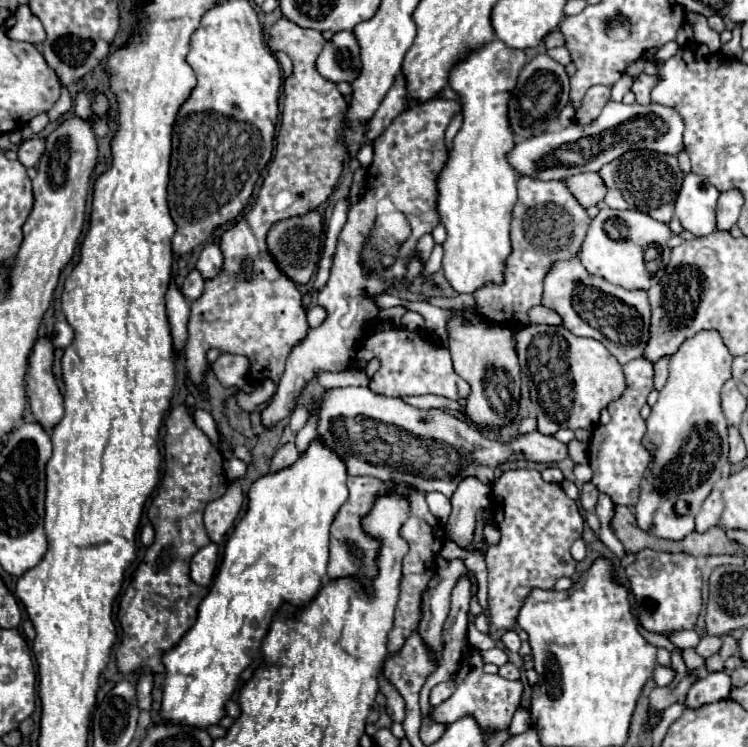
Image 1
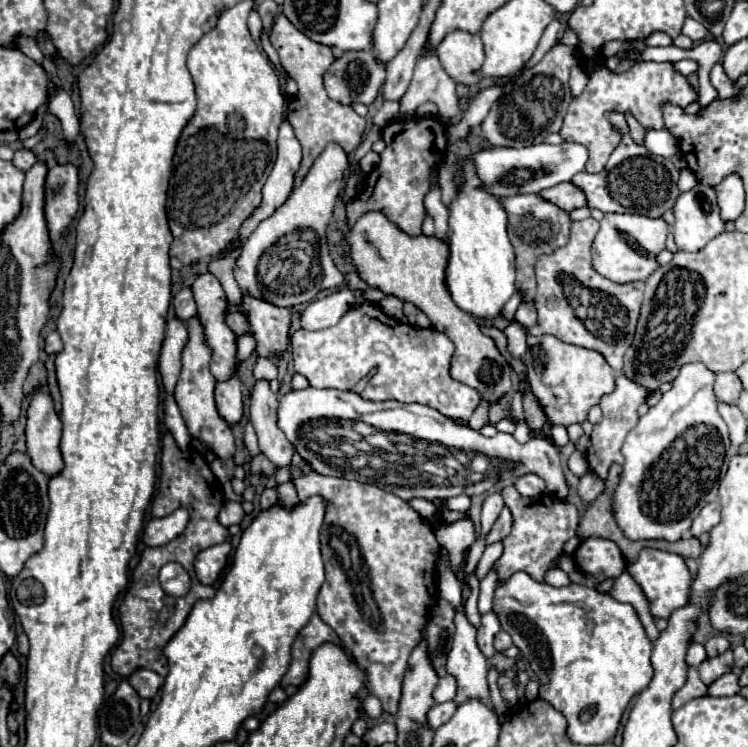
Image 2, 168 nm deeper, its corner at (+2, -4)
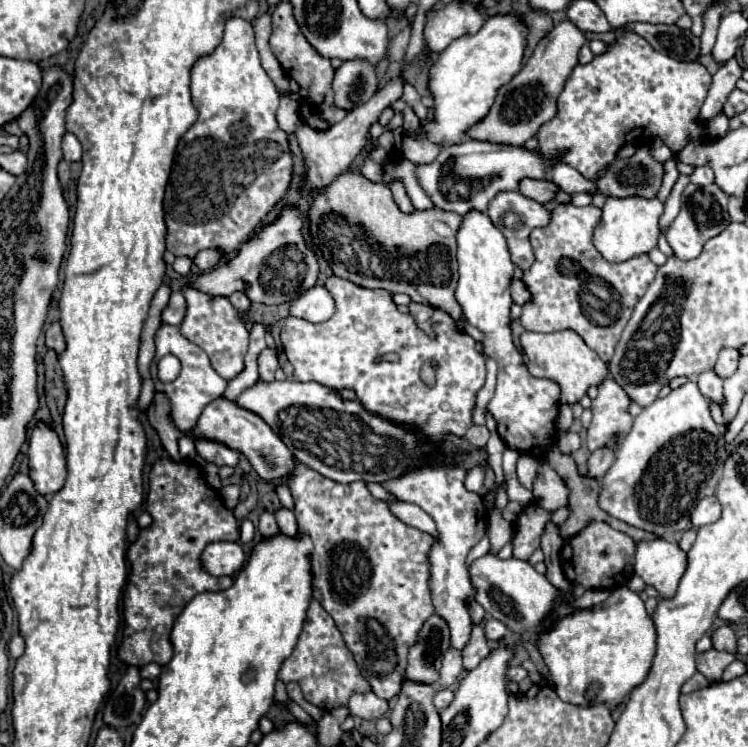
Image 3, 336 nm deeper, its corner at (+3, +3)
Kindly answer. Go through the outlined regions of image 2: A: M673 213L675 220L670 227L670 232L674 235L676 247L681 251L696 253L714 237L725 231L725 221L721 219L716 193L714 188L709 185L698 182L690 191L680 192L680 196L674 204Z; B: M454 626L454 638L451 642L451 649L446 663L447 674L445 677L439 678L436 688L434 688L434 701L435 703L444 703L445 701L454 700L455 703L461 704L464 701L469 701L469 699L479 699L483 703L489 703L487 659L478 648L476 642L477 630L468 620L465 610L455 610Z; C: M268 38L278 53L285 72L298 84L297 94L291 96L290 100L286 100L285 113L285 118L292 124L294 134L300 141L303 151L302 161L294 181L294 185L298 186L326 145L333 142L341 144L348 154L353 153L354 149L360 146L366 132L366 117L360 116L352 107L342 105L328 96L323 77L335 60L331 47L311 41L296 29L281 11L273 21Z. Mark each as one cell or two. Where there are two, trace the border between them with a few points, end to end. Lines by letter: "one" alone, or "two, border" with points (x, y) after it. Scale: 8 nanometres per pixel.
A: one
B: two, border (447, 674), (452, 675), (456, 682), (454, 699)
C: one

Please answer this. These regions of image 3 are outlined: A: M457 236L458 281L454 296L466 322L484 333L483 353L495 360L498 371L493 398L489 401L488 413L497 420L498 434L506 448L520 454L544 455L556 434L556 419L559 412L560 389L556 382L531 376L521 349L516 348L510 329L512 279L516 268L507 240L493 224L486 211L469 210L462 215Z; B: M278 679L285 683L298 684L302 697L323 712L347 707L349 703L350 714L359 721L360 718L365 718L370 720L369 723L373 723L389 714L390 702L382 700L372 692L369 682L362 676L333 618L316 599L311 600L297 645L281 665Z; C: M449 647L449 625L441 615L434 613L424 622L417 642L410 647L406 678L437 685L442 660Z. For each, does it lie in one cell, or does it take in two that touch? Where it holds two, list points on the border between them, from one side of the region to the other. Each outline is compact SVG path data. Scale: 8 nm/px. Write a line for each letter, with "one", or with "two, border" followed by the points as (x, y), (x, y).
A: one
B: two, border (371, 691), (356, 692), (348, 700), (349, 702)
C: one

